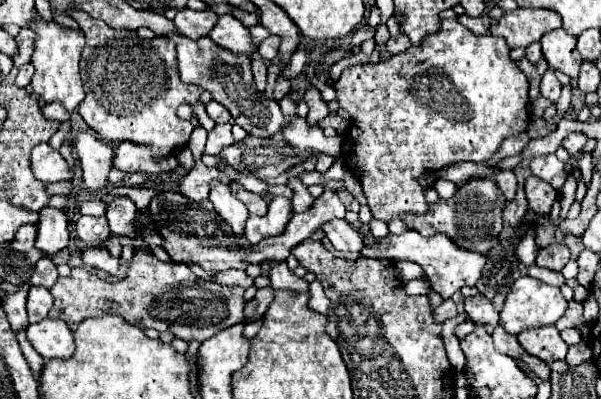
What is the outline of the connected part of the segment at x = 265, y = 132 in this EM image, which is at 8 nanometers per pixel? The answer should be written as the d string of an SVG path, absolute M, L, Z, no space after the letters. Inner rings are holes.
M167 34L165 38L173 40L177 46L179 78L187 84L195 84L195 86L201 86L203 90L207 90L215 102L223 104L231 112L231 116L235 118L235 124L239 124L249 134L259 136L259 138L269 138L287 126L287 122L279 110L279 104L275 100L269 100L265 94L261 94L255 88L249 56L235 56L233 52L219 48L209 38L191 40L181 34L175 34L175 38L173 38L173 34Z

